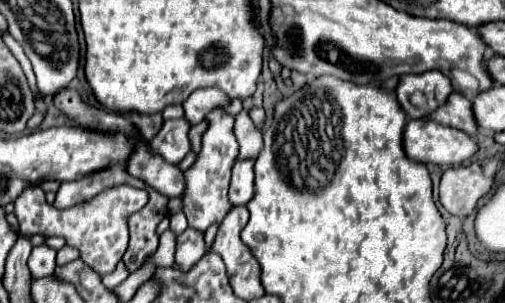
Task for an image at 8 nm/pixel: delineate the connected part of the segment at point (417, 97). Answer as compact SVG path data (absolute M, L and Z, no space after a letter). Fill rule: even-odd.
M439 70L399 76L395 96L407 118L423 118L447 102L453 92L451 80Z

